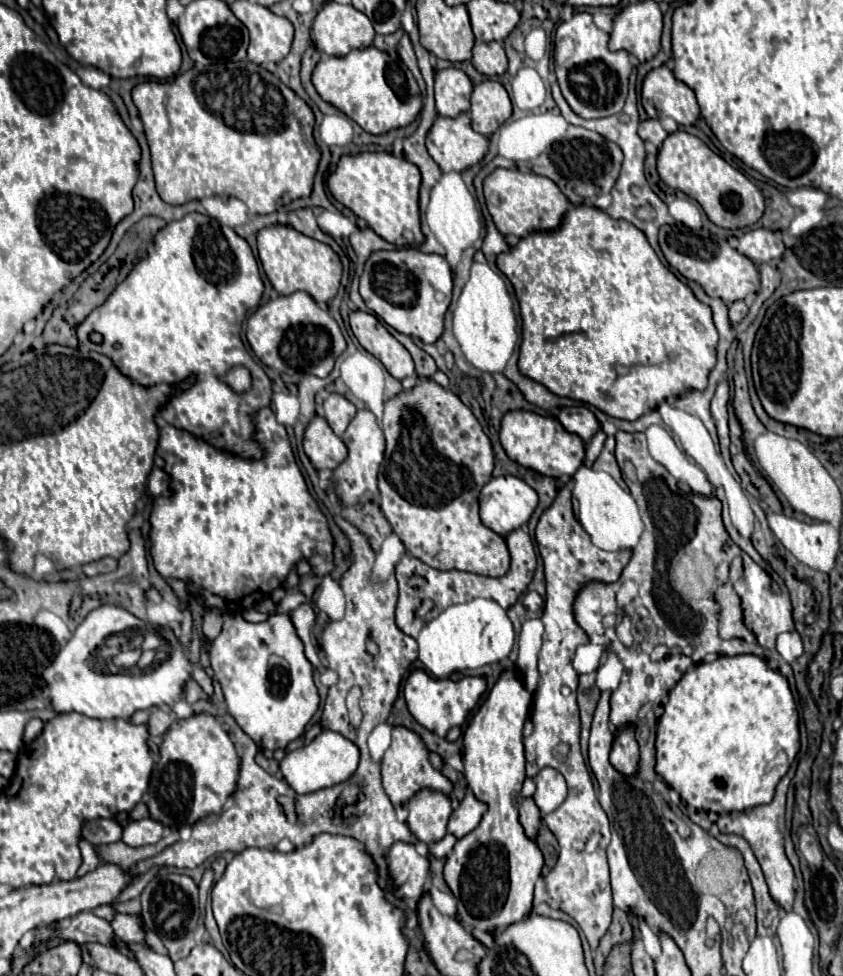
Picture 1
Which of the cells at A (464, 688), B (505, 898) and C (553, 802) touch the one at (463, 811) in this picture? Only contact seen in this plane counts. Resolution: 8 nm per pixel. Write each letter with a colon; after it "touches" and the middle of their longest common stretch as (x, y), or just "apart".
A: apart
B: touches (481, 817)
C: apart

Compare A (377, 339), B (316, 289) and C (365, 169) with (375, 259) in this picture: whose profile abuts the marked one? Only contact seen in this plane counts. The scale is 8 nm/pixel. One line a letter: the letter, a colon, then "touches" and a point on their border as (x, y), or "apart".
A: touches (376, 315)
B: apart
C: touches (406, 246)

